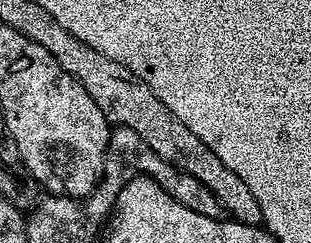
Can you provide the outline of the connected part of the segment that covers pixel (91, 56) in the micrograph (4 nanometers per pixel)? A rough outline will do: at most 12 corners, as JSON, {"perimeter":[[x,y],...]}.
{"perimeter":[[58,20],[43,46],[112,125],[196,176],[234,219],[262,225],[238,171],[149,84]]}

